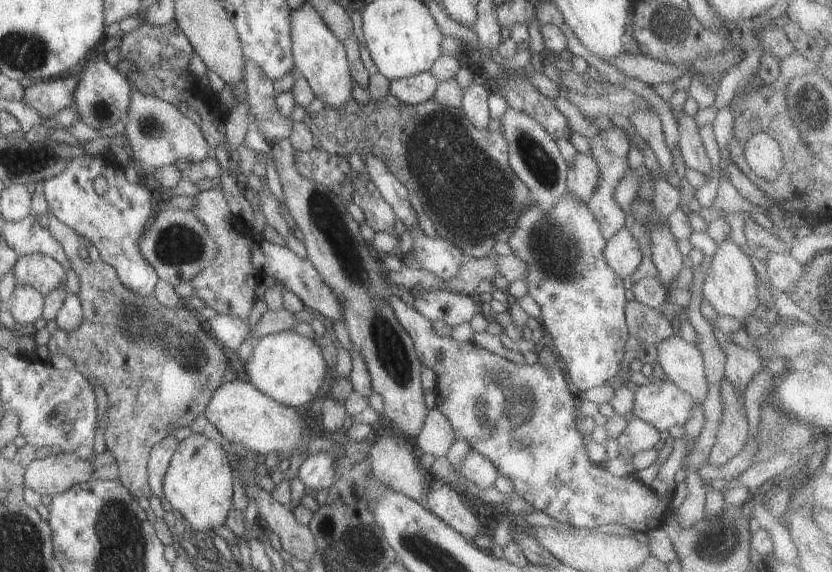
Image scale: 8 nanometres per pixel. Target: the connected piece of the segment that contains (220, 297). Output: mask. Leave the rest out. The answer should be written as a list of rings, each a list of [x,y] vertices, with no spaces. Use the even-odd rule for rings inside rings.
[[[217,188],[199,191],[193,197],[193,208],[190,211],[205,225],[218,250],[210,264],[188,281],[193,286],[193,296],[200,298],[206,306],[221,315],[247,320],[251,306],[258,298],[262,278],[262,274],[250,263],[249,238],[235,232],[233,215]]]

